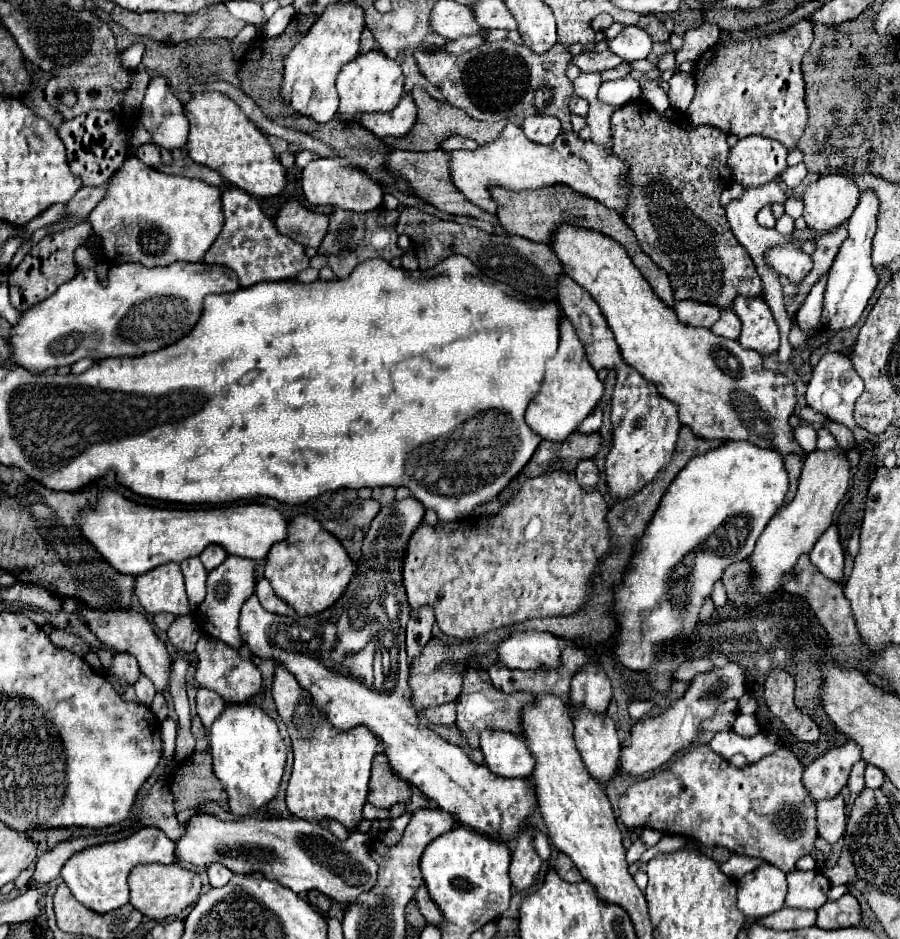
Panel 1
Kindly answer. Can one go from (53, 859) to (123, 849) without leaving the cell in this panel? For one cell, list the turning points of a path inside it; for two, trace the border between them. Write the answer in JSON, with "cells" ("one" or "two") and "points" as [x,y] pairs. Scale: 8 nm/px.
{"cells":"two","points":[[60,875],[66,860],[74,852],[79,852],[96,844],[109,842],[111,839]]}

